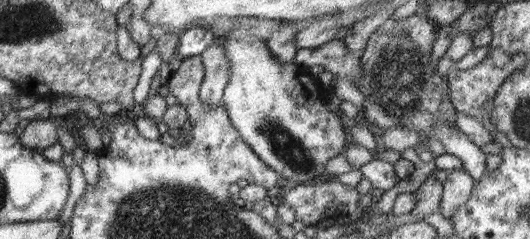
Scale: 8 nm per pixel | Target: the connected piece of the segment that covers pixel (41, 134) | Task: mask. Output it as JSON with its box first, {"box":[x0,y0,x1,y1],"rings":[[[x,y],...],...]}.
{"box":[19,114,58,152],"rings":[[[49,114],[33,119],[25,123],[19,139],[27,148],[42,152],[58,142],[57,124]]]}

